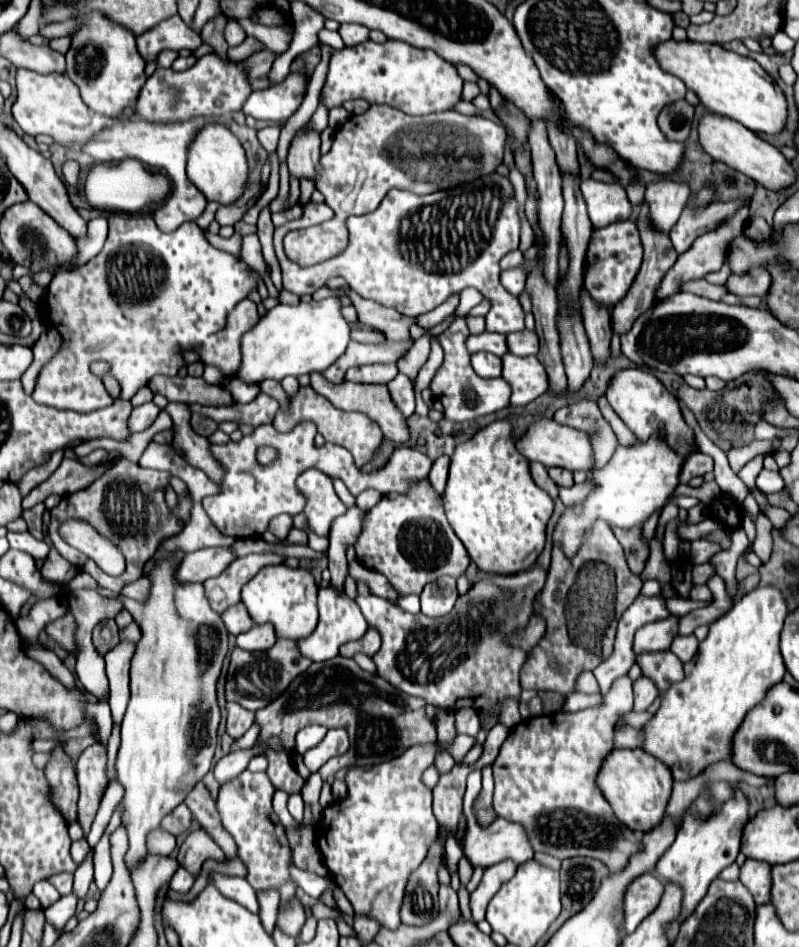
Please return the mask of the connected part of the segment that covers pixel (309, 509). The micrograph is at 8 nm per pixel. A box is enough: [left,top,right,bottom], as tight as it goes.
[297,470,347,534]

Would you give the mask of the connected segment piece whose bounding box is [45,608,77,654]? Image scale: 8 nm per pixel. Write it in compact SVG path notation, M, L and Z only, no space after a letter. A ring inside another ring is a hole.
M69 608L61 618L49 622L45 626L45 632L51 640L55 640L59 646L63 646L69 653L77 654L77 642L75 642L75 636L73 636L77 632L77 622L75 622Z

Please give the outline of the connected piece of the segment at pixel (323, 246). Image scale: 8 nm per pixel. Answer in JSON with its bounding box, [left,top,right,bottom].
[285,240,347,266]

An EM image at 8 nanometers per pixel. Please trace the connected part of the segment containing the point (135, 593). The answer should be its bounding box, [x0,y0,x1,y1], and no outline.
[121,578,149,600]

